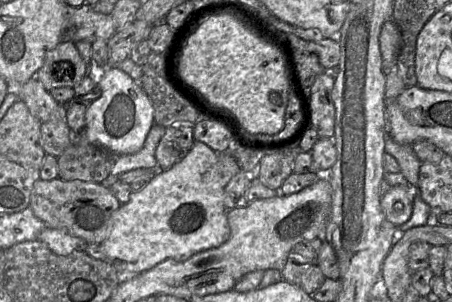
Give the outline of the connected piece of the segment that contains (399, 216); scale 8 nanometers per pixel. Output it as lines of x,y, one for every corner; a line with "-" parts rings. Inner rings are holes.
411,185
392,186
380,199
380,206
388,222
396,227
406,223
413,212
417,188

